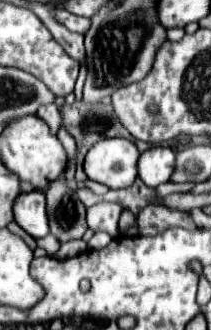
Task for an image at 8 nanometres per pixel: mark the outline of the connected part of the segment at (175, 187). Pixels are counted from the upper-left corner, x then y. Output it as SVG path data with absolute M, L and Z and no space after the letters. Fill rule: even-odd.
M191 182L184 184L163 184L163 186L155 188L155 192L157 192L157 196L165 196L165 194L184 193L190 191L194 186L195 184Z

